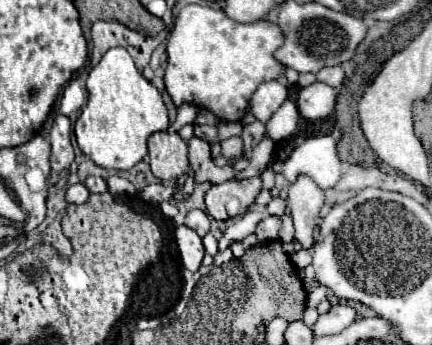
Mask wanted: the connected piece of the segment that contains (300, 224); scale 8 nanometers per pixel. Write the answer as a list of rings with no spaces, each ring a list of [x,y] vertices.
[[[299,176],[299,180],[289,188],[287,208],[293,216],[295,240],[303,248],[311,248],[313,244],[313,228],[321,222],[319,210],[323,206],[323,200],[325,192],[307,176]]]

